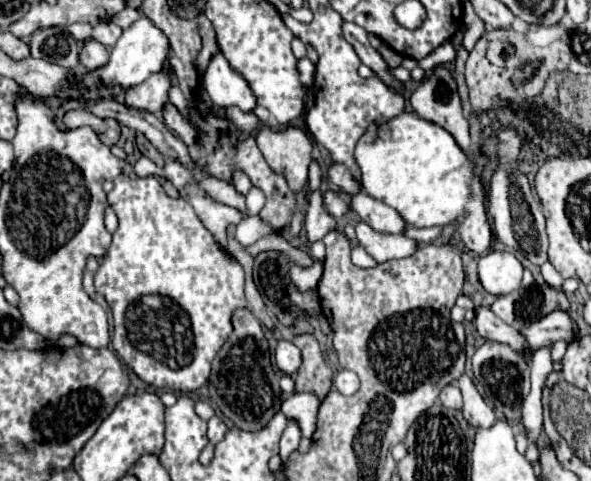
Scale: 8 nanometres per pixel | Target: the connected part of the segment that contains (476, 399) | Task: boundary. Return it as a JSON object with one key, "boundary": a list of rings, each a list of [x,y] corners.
{"boundary":[[[461,375],[457,379],[457,385],[463,393],[463,417],[467,419],[469,425],[475,425],[475,427],[489,427],[493,425],[493,421],[497,421],[496,414],[491,405],[487,405],[479,391],[475,389],[473,381],[469,375]]]}

